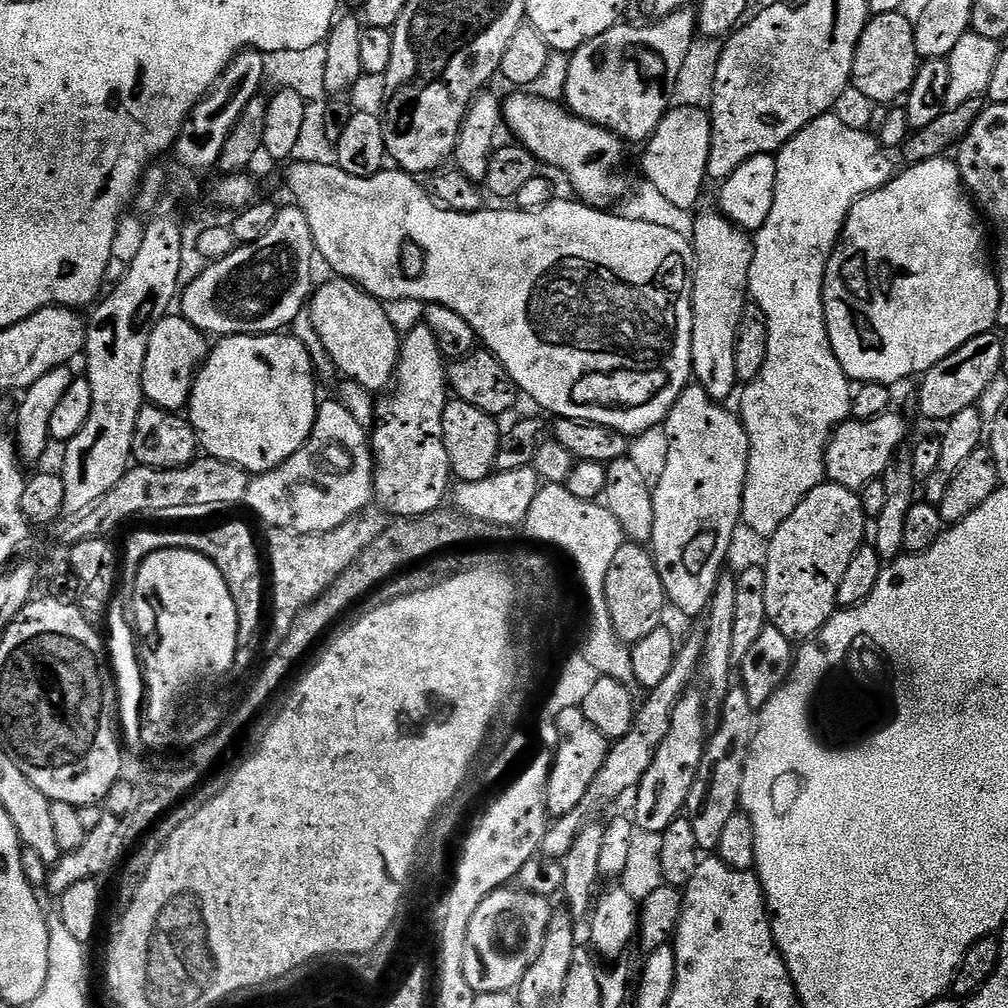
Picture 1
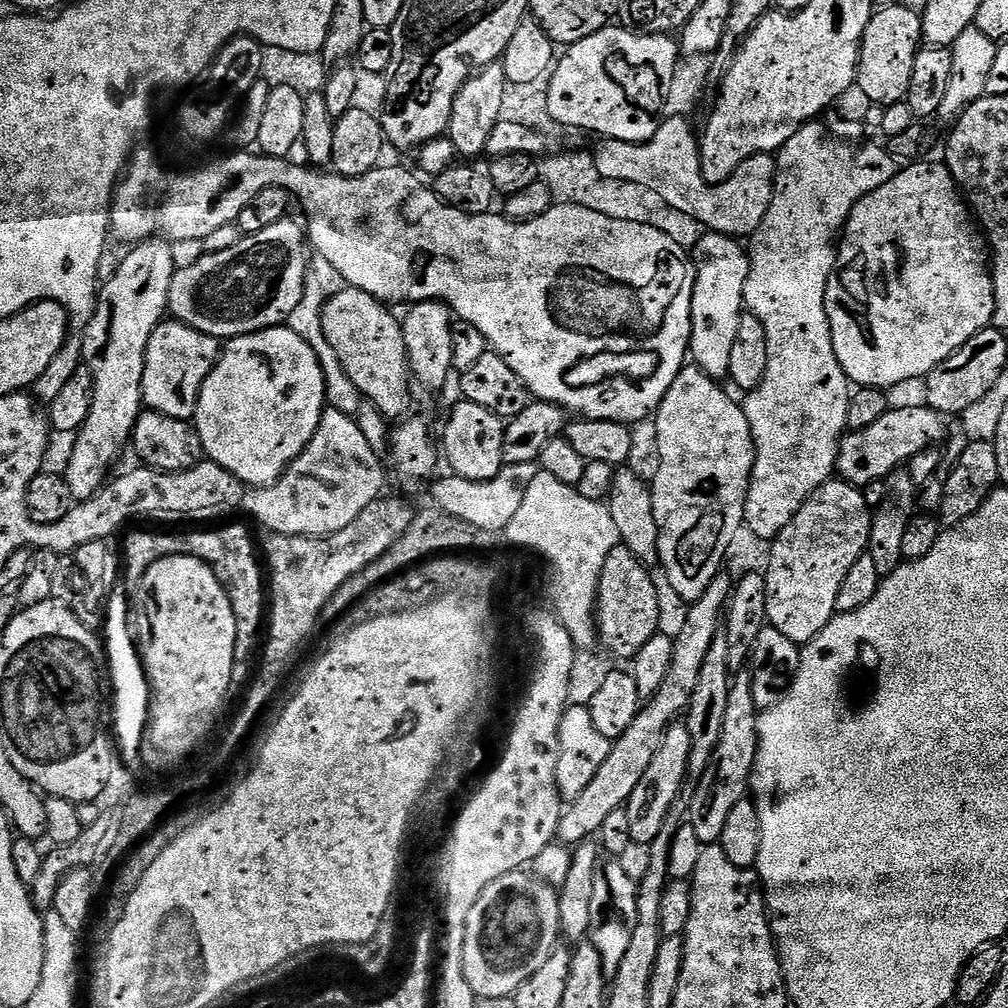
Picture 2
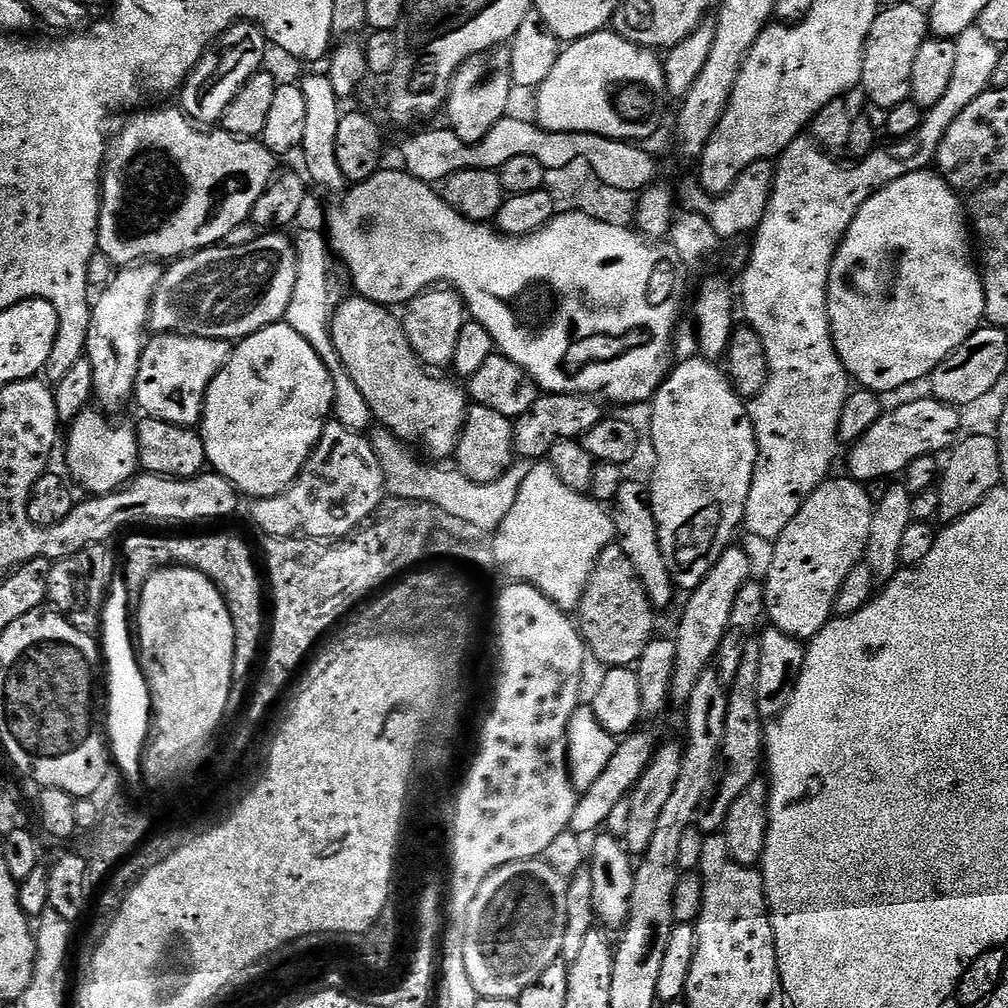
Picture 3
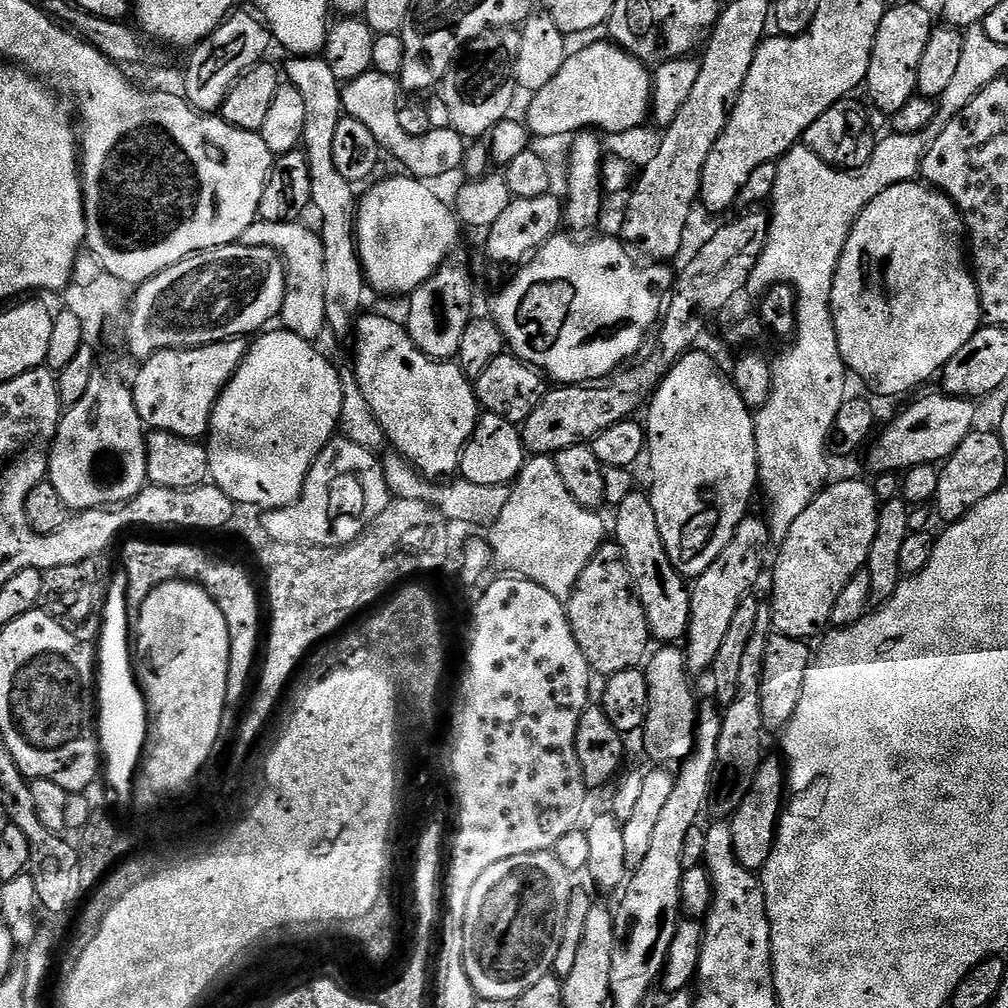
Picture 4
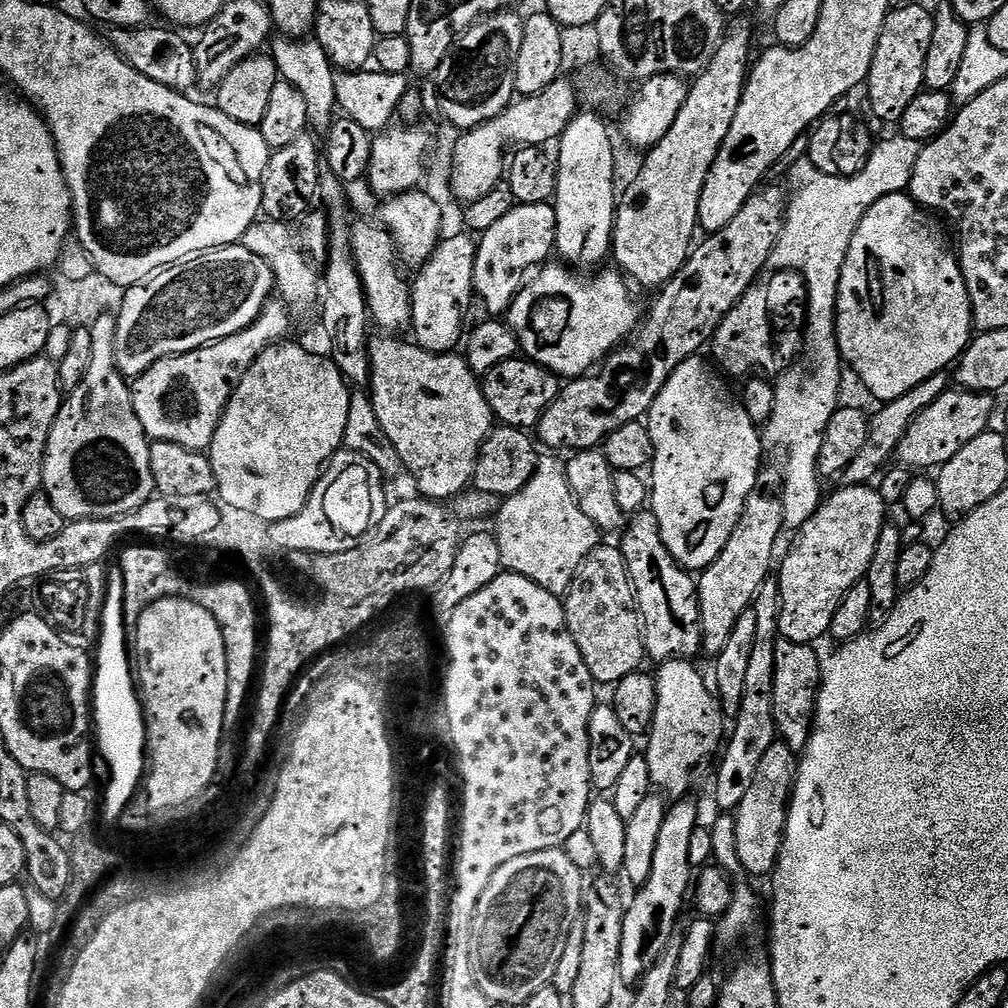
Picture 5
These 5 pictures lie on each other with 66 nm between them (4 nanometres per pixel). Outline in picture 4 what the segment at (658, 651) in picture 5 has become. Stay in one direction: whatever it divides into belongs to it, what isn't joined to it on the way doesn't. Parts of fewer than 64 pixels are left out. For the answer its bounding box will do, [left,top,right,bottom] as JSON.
[614,490,690,642]

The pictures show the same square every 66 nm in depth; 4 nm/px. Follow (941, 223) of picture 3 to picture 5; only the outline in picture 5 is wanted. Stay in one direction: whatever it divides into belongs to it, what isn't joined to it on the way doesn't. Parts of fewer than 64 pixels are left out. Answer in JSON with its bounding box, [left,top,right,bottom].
[836,191,973,402]

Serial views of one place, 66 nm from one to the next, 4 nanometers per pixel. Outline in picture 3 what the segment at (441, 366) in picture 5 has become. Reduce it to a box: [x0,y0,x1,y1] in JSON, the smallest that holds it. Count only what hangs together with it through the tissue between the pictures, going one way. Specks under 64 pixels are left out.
[332,294,470,462]

